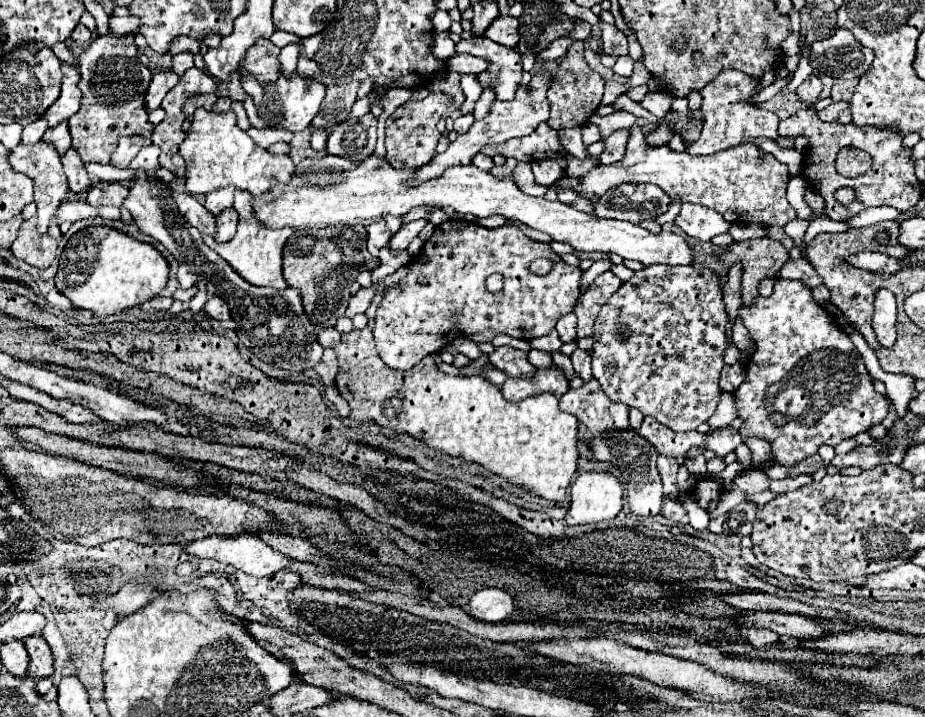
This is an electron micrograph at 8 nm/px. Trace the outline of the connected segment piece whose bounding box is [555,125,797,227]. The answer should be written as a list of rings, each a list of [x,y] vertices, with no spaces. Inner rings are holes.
[[[639,125],[631,127],[631,137],[627,143],[627,153],[621,163],[615,165],[597,165],[593,171],[585,173],[585,179],[569,179],[563,177],[555,183],[555,189],[573,189],[583,199],[601,197],[605,191],[623,185],[623,183],[653,183],[661,187],[671,201],[677,197],[681,203],[697,203],[715,209],[729,223],[759,223],[765,227],[793,221],[795,209],[789,205],[785,197],[785,185],[789,179],[789,171],[781,165],[773,155],[763,155],[757,145],[737,145],[707,157],[693,157],[687,153],[671,151],[669,145],[647,145]]]

